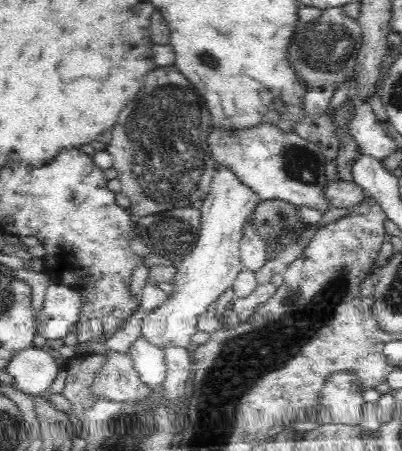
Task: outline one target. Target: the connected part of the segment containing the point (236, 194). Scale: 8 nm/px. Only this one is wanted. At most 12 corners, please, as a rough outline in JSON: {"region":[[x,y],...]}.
{"region":[[218,165],[196,245],[141,336],[187,347],[197,317],[244,269],[240,241],[260,201]]}

